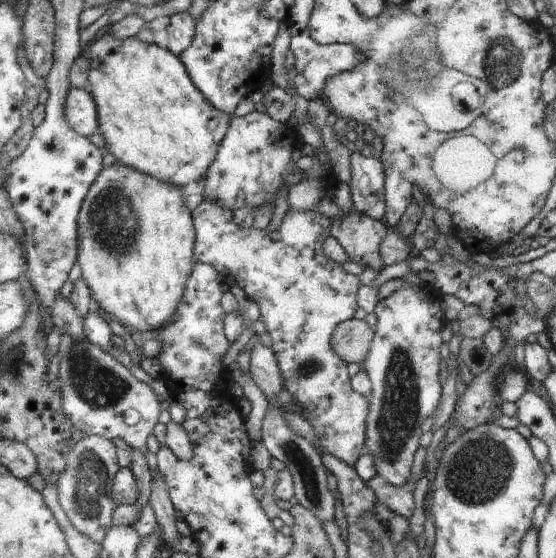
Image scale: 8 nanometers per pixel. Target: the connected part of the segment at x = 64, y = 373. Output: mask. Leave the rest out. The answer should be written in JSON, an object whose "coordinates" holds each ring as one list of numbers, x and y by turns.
{"coordinates":[[59,296,52,307,50,316,53,326,59,328,62,333,59,378,62,380,63,411,66,412,74,426,78,427,87,437,100,435,111,441,122,439,133,449,138,449,143,454,147,452,147,438,154,434,155,426,157,426,162,412,159,396,153,392,151,386,145,383,140,373,131,373,117,358,88,340,84,332,84,319,78,314,70,298]]}

